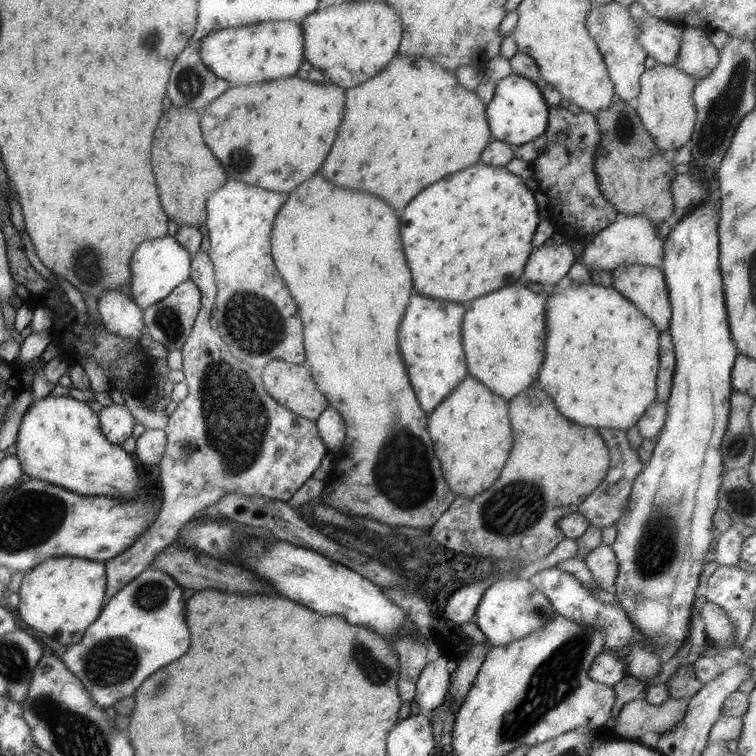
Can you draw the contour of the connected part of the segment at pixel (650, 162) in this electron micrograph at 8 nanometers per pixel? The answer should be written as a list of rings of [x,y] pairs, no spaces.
[[[614,95],[612,103],[605,110],[596,112],[600,137],[594,150],[594,173],[601,194],[615,207],[619,216],[645,215],[657,228],[674,209],[670,182],[676,174],[668,153],[654,145],[633,108],[633,103],[627,104]]]

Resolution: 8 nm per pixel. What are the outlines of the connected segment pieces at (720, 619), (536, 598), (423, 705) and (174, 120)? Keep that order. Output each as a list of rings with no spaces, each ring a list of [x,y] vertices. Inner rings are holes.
[[[706,601],[700,615],[705,625],[706,641],[719,648],[731,647],[734,632],[728,614],[720,606]]]
[[[506,578],[491,583],[475,607],[473,622],[493,647],[509,644],[541,628],[555,614],[546,596],[527,579]]]
[[[441,653],[421,669],[412,698],[419,706],[419,714],[427,716],[448,694],[450,668],[451,664],[445,654]]]
[[[169,108],[157,122],[151,144],[151,166],[159,190],[159,202],[165,214],[177,225],[197,227],[206,219],[206,200],[225,184],[221,164],[203,142],[199,130],[199,114],[179,108]]]

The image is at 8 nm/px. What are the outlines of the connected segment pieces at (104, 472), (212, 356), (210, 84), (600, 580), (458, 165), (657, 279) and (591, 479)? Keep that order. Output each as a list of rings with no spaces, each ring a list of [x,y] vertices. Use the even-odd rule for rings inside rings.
[[[46,395],[39,400],[32,401],[21,417],[15,439],[16,457],[21,470],[31,479],[47,481],[76,492],[78,495],[87,496],[117,496],[118,499],[134,499],[144,497],[146,490],[143,483],[139,484],[135,473],[133,460],[129,453],[123,451],[119,445],[111,444],[102,435],[98,414],[82,401],[77,401],[69,396],[53,397]]]
[[[201,250],[193,253],[190,256],[190,279],[195,283],[195,286],[200,292],[200,309],[196,314],[194,323],[192,324],[191,332],[189,333],[188,339],[183,343],[180,348],[182,352],[182,367],[181,371],[184,376],[184,383],[186,384],[188,391],[186,396],[176,404],[175,410],[168,416],[164,431],[166,434],[166,445],[163,451],[161,460],[158,462],[159,466],[159,488],[161,488],[160,500],[160,511],[156,516],[156,519],[149,525],[149,528],[139,537],[136,541],[123,549],[118,555],[104,562],[105,576],[107,579],[106,587],[104,588],[104,597],[102,598],[102,604],[107,604],[107,601],[120,589],[123,588],[124,584],[127,584],[130,580],[133,580],[142,570],[149,567],[154,556],[158,554],[162,548],[165,548],[168,544],[171,544],[175,539],[178,538],[181,527],[195,514],[202,512],[202,509],[206,506],[211,506],[216,500],[219,500],[223,493],[241,492],[245,496],[266,496],[267,498],[288,501],[293,493],[311,476],[311,473],[319,466],[319,461],[327,452],[327,447],[323,444],[321,437],[319,436],[318,430],[316,429],[316,422],[307,420],[306,418],[297,416],[294,412],[291,412],[288,408],[281,406],[272,396],[267,394],[265,387],[263,386],[262,380],[260,379],[259,373],[247,366],[244,362],[233,358],[233,355],[228,351],[225,346],[223,339],[209,327],[209,318],[213,313],[214,296],[216,295],[216,286],[214,283],[214,274],[210,258],[206,253],[201,253]]]
[[[200,40],[186,45],[171,66],[167,96],[175,106],[199,110],[229,88],[229,82],[215,78],[200,59]]]
[[[600,544],[586,554],[583,562],[601,589],[612,590],[617,571],[616,558],[610,547]]]
[[[397,54],[389,62],[389,68],[379,72],[379,76],[345,90],[343,120],[331,150],[321,164],[321,174],[335,186],[371,192],[383,198],[395,210],[401,210],[421,188],[451,172],[475,164],[491,138],[484,102],[475,92],[459,86],[451,72],[439,68],[431,60],[415,58],[415,66],[407,66],[409,62],[405,60],[409,58]],[[363,140],[371,146],[371,154],[365,152],[363,156]]]
[[[633,263],[618,266],[610,273],[612,287],[647,316],[659,332],[668,328],[670,304],[660,268]]]
[[[529,386],[508,400],[513,446],[509,458],[505,460],[501,474],[497,480],[471,498],[457,495],[449,508],[439,516],[429,529],[429,534],[435,542],[449,550],[463,552],[465,548],[481,548],[479,554],[495,556],[499,560],[513,560],[515,564],[538,561],[545,557],[558,542],[563,534],[558,528],[557,521],[565,515],[575,512],[581,501],[597,488],[609,468],[609,455],[601,435],[593,427],[584,427],[569,422],[553,406],[553,400],[541,390],[541,386]],[[537,400],[537,406],[531,402]]]

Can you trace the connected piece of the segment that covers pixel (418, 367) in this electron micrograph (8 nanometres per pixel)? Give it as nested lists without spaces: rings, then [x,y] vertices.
[[[413,294],[399,322],[397,340],[401,358],[415,398],[426,413],[433,411],[447,393],[468,375],[462,349],[463,311],[459,303]]]

